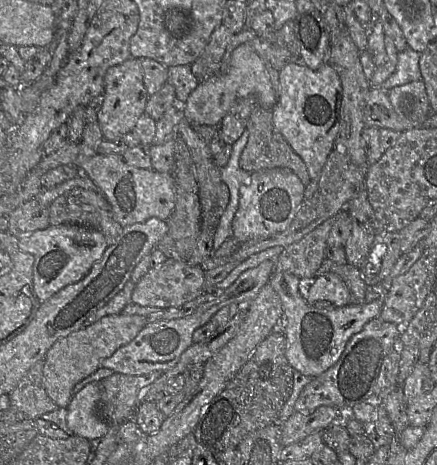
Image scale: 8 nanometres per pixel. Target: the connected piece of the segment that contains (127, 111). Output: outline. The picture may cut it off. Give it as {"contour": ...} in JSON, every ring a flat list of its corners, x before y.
{"contour":[[130,57,121,64,110,67,105,74,104,86,105,99,98,114,98,123,104,139,112,141,131,132,138,119,145,113,150,95,144,84,140,59]]}

